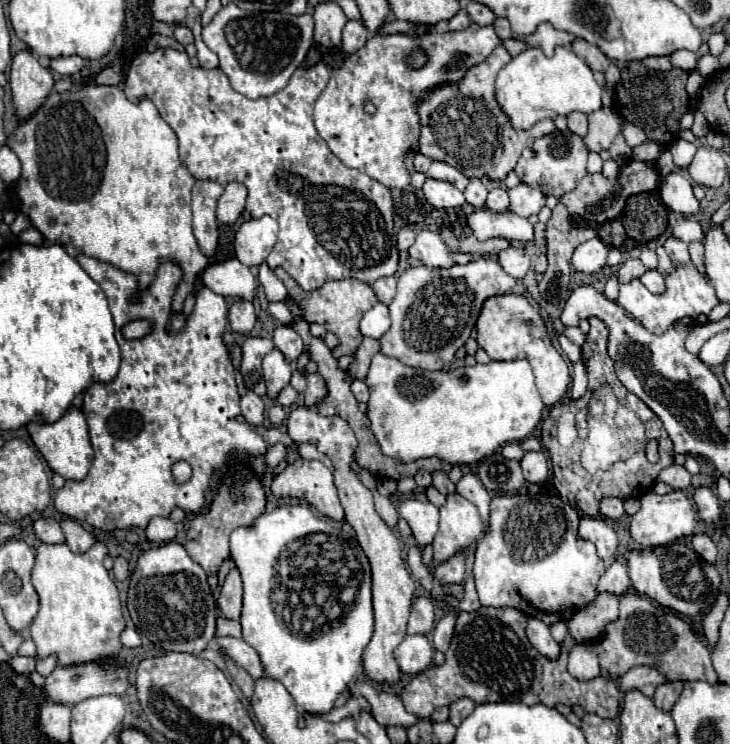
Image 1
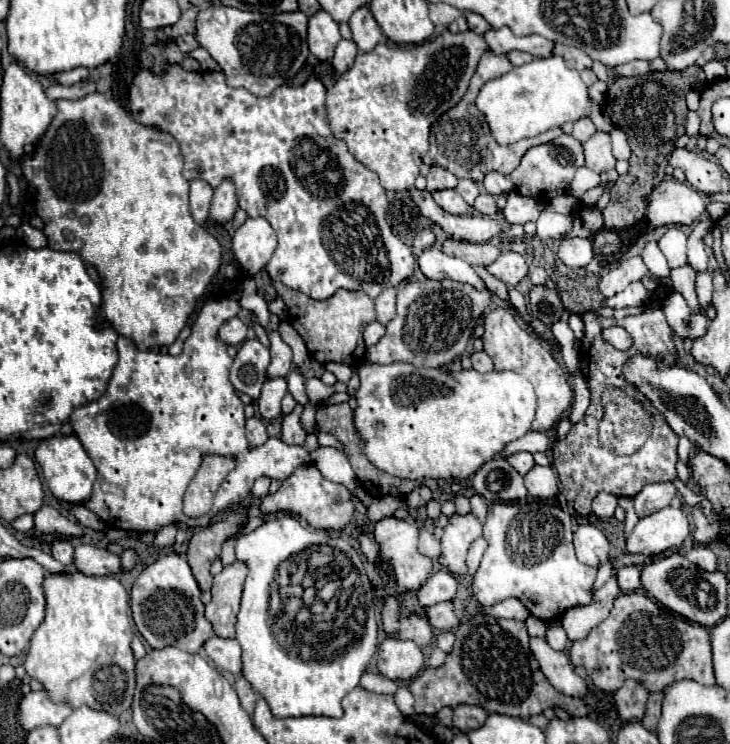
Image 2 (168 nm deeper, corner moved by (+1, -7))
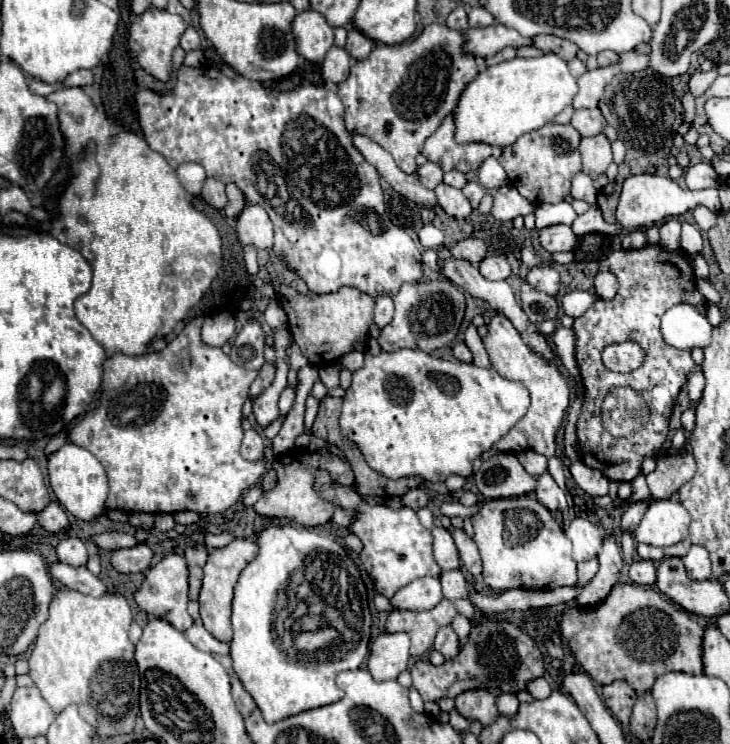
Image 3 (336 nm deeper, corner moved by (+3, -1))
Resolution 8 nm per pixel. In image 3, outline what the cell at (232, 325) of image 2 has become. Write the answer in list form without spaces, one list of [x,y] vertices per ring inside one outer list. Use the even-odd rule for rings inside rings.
[[[229,312],[207,316],[201,328],[201,340],[207,346],[221,348],[235,334],[235,318]]]

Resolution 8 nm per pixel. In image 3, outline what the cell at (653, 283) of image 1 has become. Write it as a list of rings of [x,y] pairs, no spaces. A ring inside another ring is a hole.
[[[691,304],[671,306],[661,318],[661,334],[665,344],[679,350],[705,348],[711,342],[713,326]]]

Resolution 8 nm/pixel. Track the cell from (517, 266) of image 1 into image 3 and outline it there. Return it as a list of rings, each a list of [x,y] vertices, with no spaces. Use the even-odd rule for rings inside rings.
[[[487,256],[479,264],[479,270],[489,280],[505,280],[511,274],[511,266],[505,256]]]

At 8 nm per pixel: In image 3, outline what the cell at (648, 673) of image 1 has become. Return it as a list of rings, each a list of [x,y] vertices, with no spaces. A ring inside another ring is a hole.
[[[623,680],[611,682],[607,686],[601,686],[601,696],[607,704],[607,708],[613,712],[613,716],[627,726],[629,724],[629,716],[631,716],[631,708],[637,700],[637,692]]]

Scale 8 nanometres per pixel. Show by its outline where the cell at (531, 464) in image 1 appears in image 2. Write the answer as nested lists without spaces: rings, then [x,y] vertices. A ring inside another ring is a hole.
[[[535,466],[523,478],[527,492],[535,498],[553,498],[557,494],[557,474],[549,466]]]

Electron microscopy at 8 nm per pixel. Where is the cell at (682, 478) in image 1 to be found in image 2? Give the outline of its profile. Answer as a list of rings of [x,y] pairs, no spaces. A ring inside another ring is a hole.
[[[655,482],[655,484],[647,484],[635,498],[635,512],[639,518],[649,516],[659,512],[661,508],[669,506],[671,500],[675,498],[677,488],[673,482]]]

